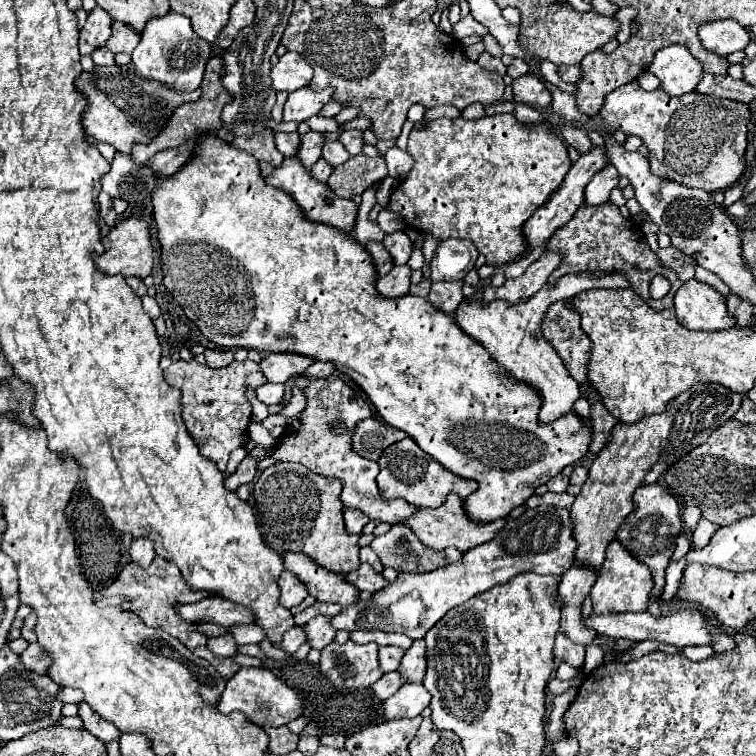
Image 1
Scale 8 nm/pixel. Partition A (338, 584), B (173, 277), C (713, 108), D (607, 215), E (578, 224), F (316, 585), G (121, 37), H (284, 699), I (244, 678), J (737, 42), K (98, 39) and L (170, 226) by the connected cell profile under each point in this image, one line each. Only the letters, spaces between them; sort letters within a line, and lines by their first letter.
A F
B L
C
D E
G
H I
J
K

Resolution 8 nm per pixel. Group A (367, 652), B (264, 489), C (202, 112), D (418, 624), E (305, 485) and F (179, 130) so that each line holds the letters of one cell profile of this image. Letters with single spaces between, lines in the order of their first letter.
A
B E
C F
D

